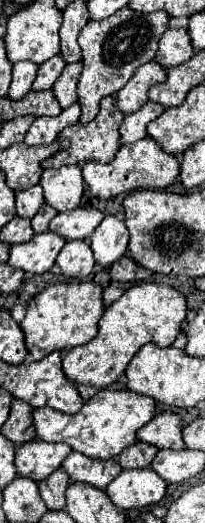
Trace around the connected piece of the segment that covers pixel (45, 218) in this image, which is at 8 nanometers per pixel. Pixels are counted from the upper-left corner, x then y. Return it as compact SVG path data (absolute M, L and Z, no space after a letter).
M41 206L39 212L31 218L31 226L35 232L47 232L47 226L51 222L51 218L57 214L57 210L53 210L51 206Z

